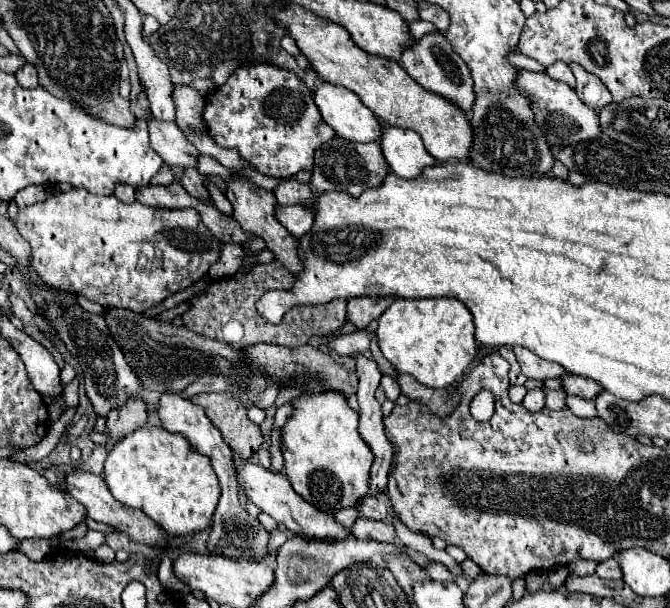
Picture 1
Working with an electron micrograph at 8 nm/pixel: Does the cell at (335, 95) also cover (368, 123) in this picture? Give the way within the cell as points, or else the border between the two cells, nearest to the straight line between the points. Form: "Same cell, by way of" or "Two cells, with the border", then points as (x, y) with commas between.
Same cell, by way of (360, 125)

